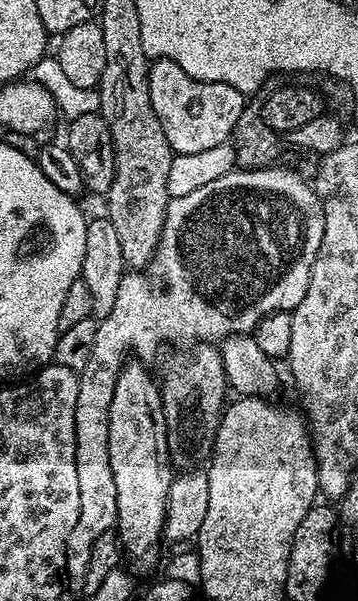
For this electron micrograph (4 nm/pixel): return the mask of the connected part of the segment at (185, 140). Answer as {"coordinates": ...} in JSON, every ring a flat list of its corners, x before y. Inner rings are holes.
{"coordinates":[[157,58,150,63,148,72,149,97,153,109,165,130,165,137,168,140,175,154,196,154,205,152,209,148,217,148,224,145,234,135,237,119,241,117,245,105,245,95,237,92,229,84,220,82,202,82,193,76,189,76,177,64,168,58]]}

